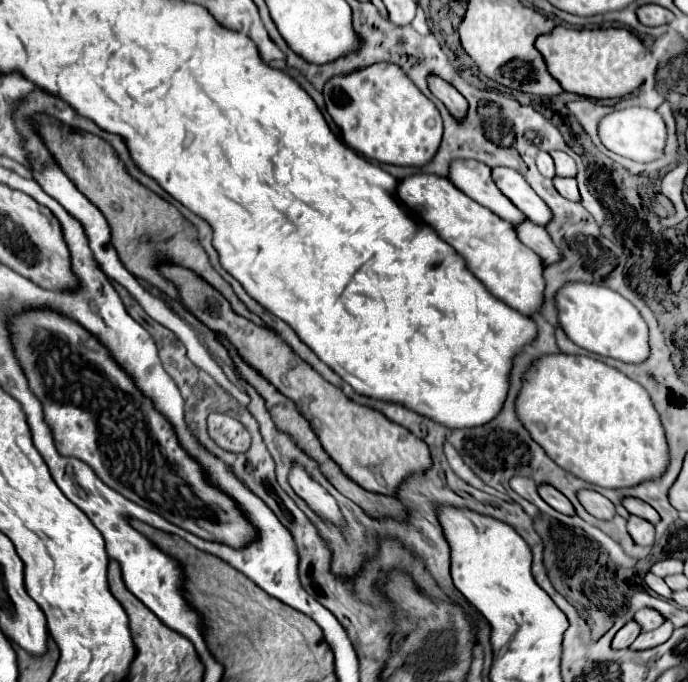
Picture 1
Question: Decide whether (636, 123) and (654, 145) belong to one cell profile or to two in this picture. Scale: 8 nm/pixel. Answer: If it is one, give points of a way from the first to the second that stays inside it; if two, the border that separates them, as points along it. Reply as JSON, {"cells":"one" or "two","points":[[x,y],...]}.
{"cells":"one","points":[[645,133]]}

